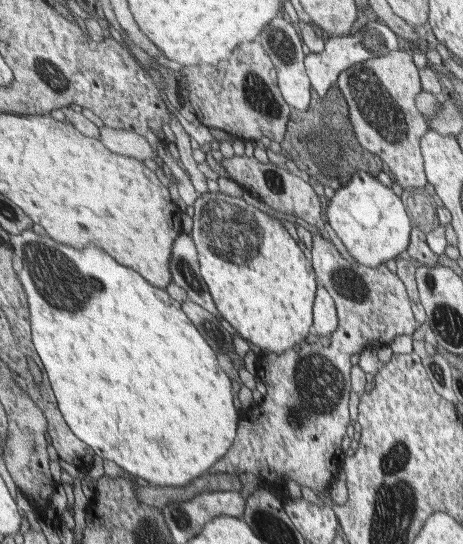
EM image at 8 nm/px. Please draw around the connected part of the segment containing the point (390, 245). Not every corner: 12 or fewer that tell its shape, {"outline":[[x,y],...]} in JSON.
{"outline":[[367,171],[336,190],[327,211],[359,264],[406,252],[400,197]]}

